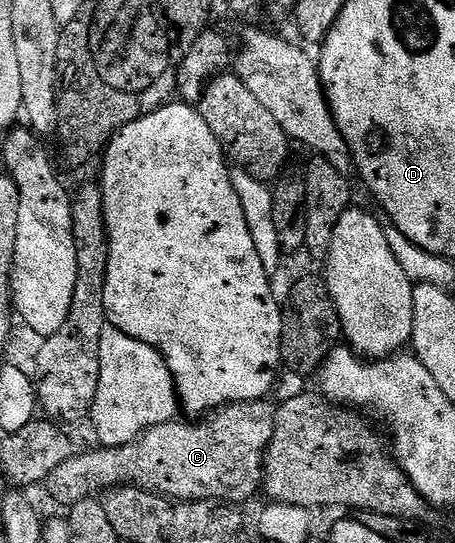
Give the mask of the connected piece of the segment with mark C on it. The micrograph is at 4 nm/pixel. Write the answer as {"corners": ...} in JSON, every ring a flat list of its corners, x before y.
{"corners":[[263,398,260,400,241,400,239,404,227,404,207,415,205,418,175,418,164,422,162,425,154,425,145,432,140,433,134,440,124,445,116,445,114,447,95,446,91,452,80,451,68,457,64,462,60,462,52,472,46,476,44,480,44,487,50,491,50,496,58,504,69,506,87,499,91,495,90,488,98,488,97,490,105,490,108,488,115,488,118,485,134,485,137,488,149,489,153,493,167,497,174,502,179,501,217,501,229,502,231,505,241,505,241,500,250,500,264,484,264,457,266,455,266,448,272,442,272,434,274,433,274,413,276,411,275,405,269,399]]}

